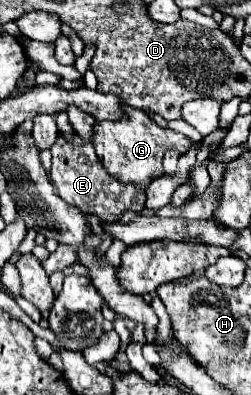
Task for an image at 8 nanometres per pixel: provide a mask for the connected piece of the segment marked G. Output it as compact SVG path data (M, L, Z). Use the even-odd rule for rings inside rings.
M126 107L126 115L120 121L102 121L94 127L94 147L98 157L102 157L106 171L120 181L138 185L142 191L146 191L154 179L164 175L162 157L168 149L176 147L180 153L186 153L192 145L196 145L196 149L202 147L202 143L194 143L182 133L158 127L144 111L132 107Z

